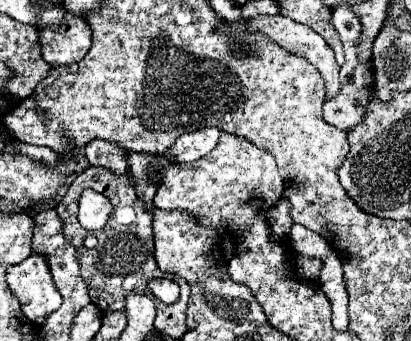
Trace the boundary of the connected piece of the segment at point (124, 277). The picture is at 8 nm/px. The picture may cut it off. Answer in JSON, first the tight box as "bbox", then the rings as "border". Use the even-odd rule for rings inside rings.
{"bbox":[56,166,168,312],"border":[[[92,166],[86,168],[68,186],[68,192],[62,198],[62,202],[56,206],[56,212],[62,220],[64,238],[68,238],[68,242],[76,248],[76,254],[80,260],[80,276],[88,284],[90,300],[102,312],[124,310],[124,296],[128,296],[128,292],[145,294],[149,292],[148,282],[152,278],[166,278],[168,276],[168,274],[162,274],[156,268],[156,262],[152,260],[152,230],[150,230],[152,220],[144,208],[144,202],[136,194],[130,174],[124,176],[124,180],[120,180],[120,176],[112,176],[112,172],[108,172],[106,168],[92,168]],[[86,188],[102,192],[112,202],[112,212],[110,212],[106,226],[102,230],[94,232],[94,236],[98,238],[98,244],[92,250],[84,248],[82,240],[86,238],[88,232],[76,220],[80,194]]]}

